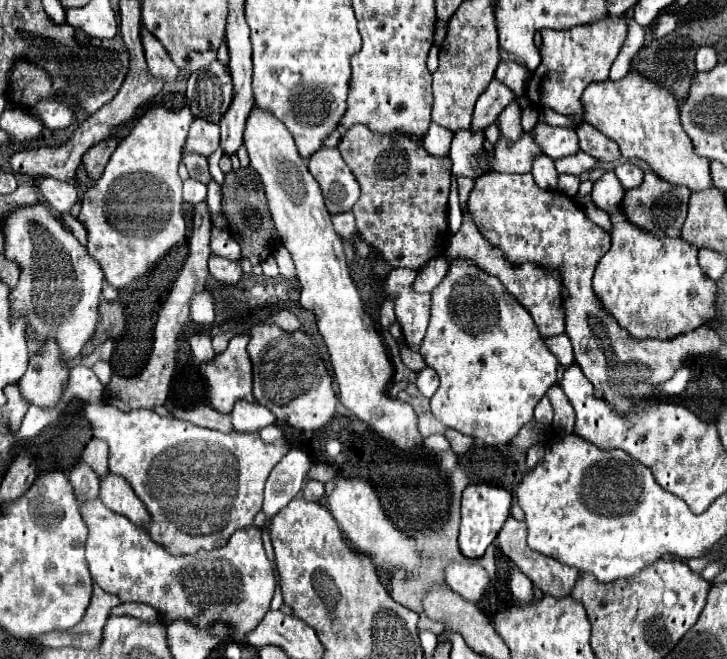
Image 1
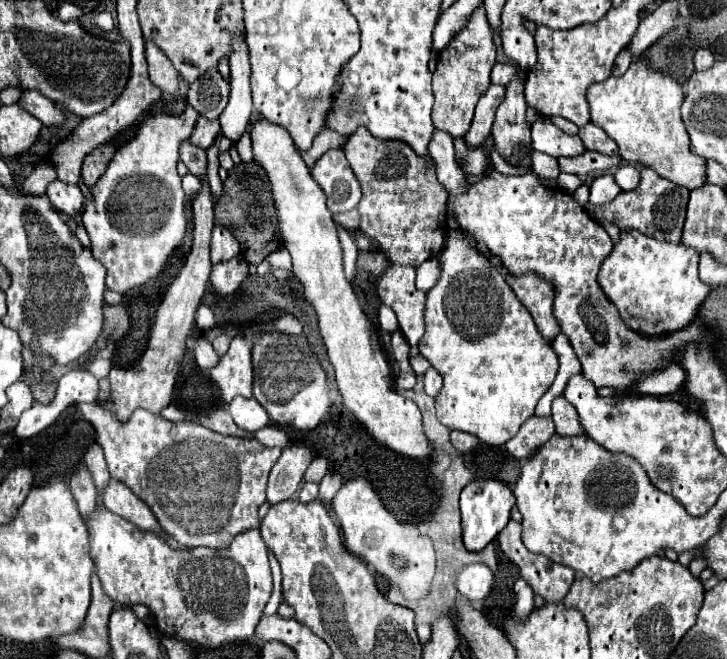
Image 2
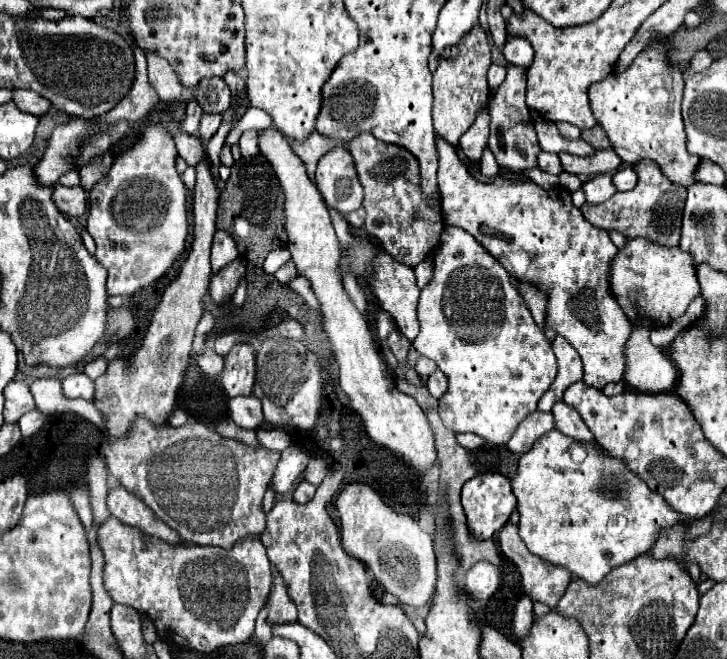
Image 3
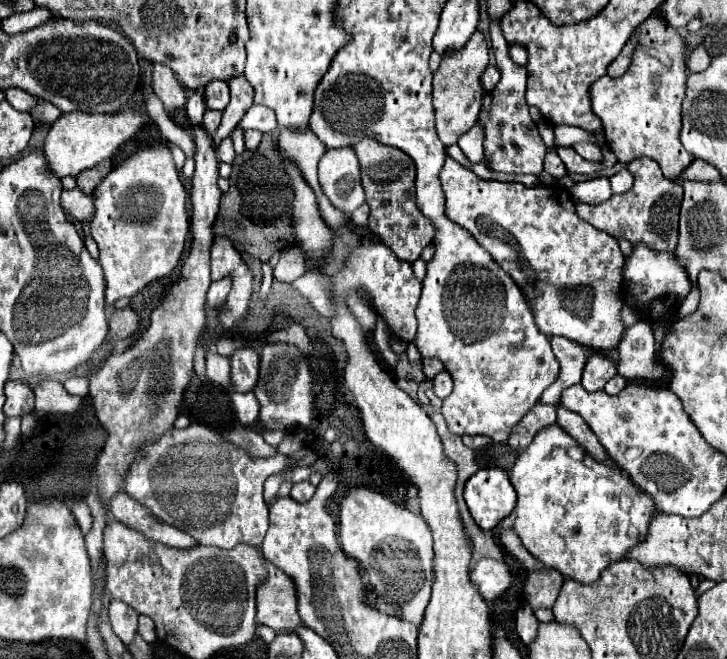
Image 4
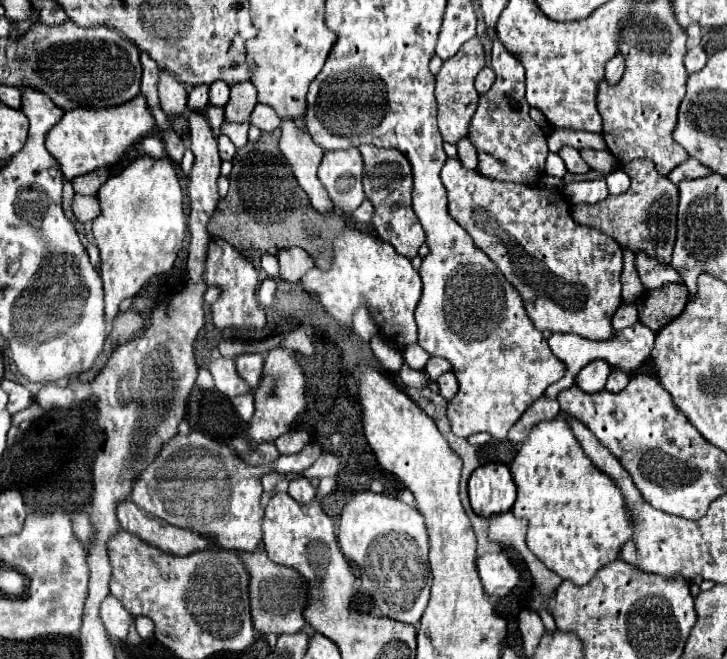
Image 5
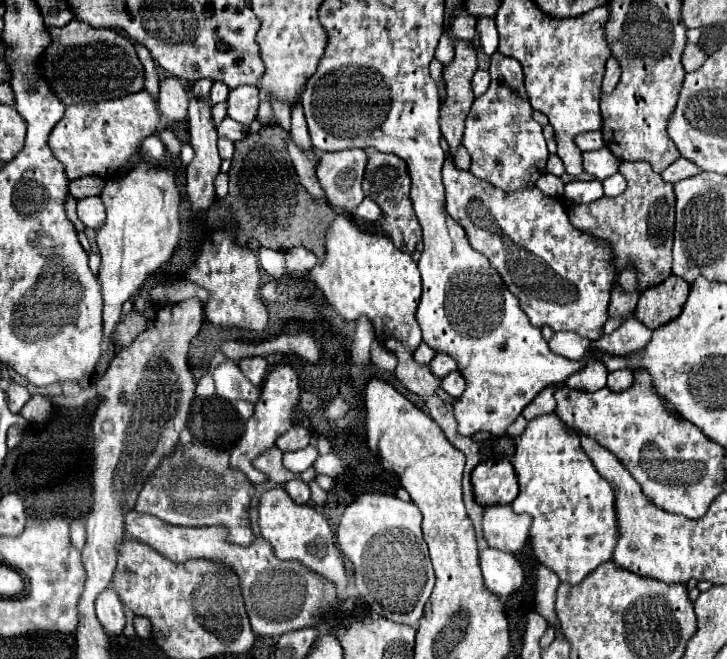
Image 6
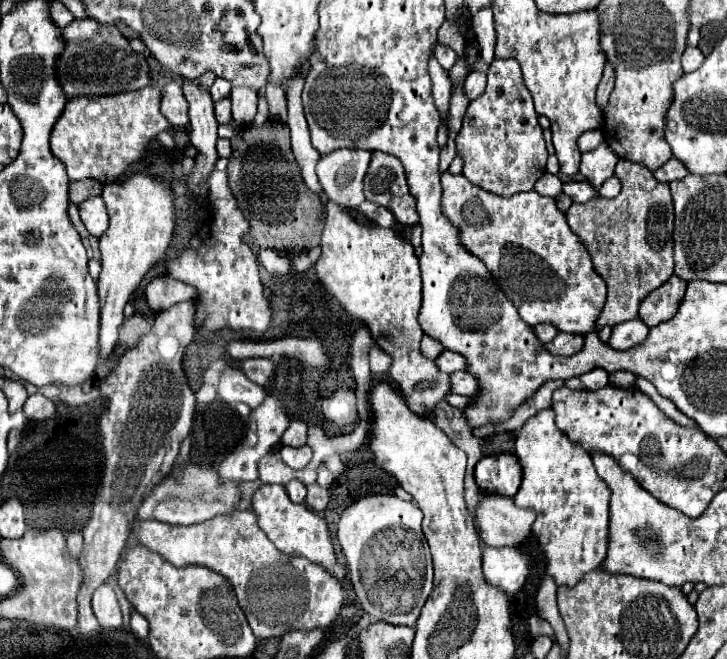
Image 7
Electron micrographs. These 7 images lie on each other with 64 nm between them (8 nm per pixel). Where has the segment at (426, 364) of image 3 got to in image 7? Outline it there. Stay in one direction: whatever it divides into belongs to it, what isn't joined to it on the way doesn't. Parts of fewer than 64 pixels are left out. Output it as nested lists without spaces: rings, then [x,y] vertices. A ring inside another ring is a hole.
[[[444,350],[440,354],[440,358],[436,358],[436,364],[438,364],[438,368],[442,372],[452,374],[452,372],[458,372],[458,370],[464,370],[466,368],[466,358],[462,354],[458,354],[458,352]]]

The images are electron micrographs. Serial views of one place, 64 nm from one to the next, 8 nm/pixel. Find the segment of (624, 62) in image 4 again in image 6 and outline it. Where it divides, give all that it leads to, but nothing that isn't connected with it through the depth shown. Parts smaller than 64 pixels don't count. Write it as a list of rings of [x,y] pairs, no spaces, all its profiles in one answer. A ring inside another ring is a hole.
[[[608,58],[606,74],[604,74],[604,80],[602,80],[602,94],[610,94],[612,88],[618,84],[618,78],[620,78],[620,66],[614,58]]]

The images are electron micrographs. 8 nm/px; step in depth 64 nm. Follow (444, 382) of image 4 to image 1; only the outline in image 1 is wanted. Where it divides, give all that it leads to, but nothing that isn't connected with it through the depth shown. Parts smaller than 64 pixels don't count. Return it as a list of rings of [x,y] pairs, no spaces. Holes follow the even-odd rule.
[[[424,368],[424,370],[418,374],[416,386],[420,388],[420,392],[422,392],[426,398],[432,398],[432,396],[434,396],[434,392],[438,390],[438,384],[440,384],[440,380],[438,380],[438,376],[436,376],[436,372],[434,372],[432,368]]]

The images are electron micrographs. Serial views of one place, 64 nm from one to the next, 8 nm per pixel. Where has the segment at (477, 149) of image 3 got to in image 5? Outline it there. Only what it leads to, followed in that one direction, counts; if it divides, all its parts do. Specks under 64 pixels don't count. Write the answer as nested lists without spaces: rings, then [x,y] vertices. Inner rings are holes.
[[[464,138],[462,142],[458,142],[458,160],[464,168],[474,170],[478,164],[478,156],[476,156],[476,148],[470,144],[468,138]]]

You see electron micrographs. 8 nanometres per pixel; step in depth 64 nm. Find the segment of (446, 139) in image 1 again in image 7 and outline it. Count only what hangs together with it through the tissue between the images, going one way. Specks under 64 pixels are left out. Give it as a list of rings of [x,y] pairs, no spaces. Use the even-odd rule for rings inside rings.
[[[448,172],[442,174],[442,214],[458,228],[460,244],[472,252],[476,258],[484,260],[492,278],[500,284],[500,290],[516,304],[520,318],[528,326],[536,326],[540,322],[554,324],[560,332],[580,334],[584,336],[594,330],[596,318],[604,308],[606,300],[606,284],[596,274],[590,256],[576,234],[570,232],[564,214],[556,208],[554,198],[544,198],[536,190],[518,192],[516,196],[502,198],[476,188],[476,184],[464,180],[462,174],[452,176]],[[594,368],[590,372],[584,372],[580,376],[568,378],[566,386],[568,388],[576,388],[576,390],[596,390],[596,388],[604,388],[608,384],[608,372],[604,368]]]

